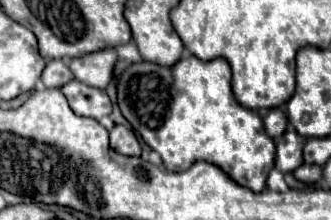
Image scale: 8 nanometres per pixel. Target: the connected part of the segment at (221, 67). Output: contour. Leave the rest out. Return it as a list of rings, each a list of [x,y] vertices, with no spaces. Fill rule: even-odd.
[[[191,55],[189,59],[177,61],[173,67],[163,67],[149,61],[133,63],[117,79],[117,105],[135,133],[139,133],[143,141],[161,155],[167,171],[187,171],[195,161],[209,161],[221,167],[239,185],[255,193],[265,189],[267,173],[273,169],[275,143],[271,137],[267,137],[261,117],[237,103],[231,91],[231,67],[227,59],[217,57],[211,61],[201,61]]]

